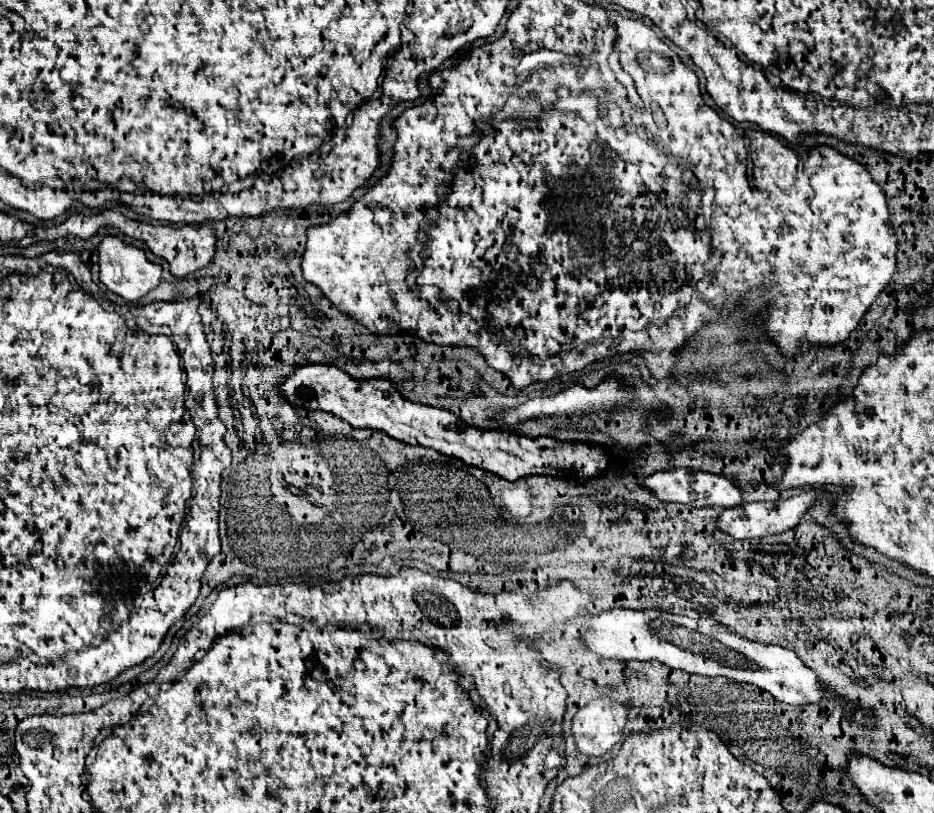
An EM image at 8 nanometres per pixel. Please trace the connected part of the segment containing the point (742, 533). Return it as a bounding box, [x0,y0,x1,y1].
[717,490,823,540]

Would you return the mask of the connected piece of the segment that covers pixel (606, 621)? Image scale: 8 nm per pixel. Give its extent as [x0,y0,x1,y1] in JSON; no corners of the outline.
[581,608,827,706]

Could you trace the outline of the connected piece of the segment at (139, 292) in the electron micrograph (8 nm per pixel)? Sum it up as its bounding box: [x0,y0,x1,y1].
[99,236,161,302]

